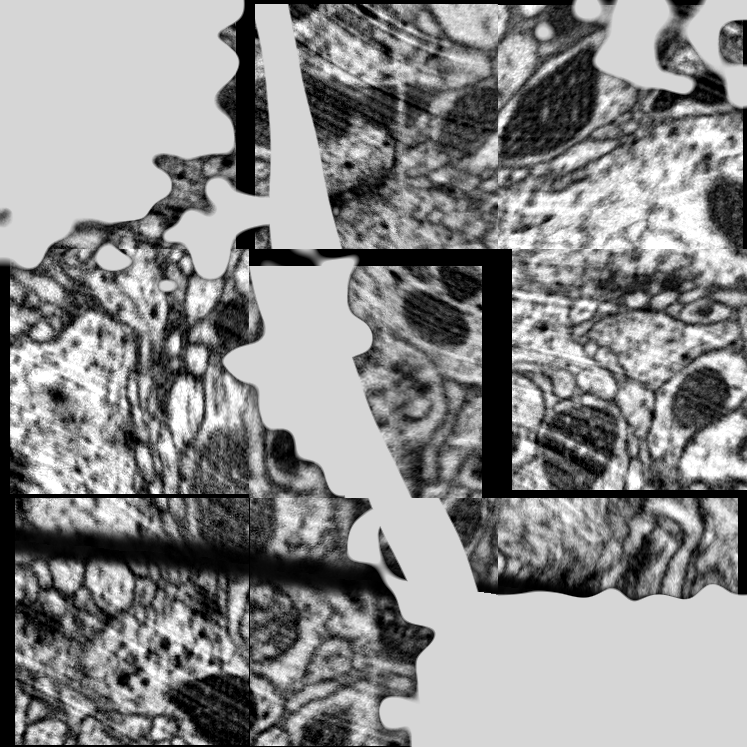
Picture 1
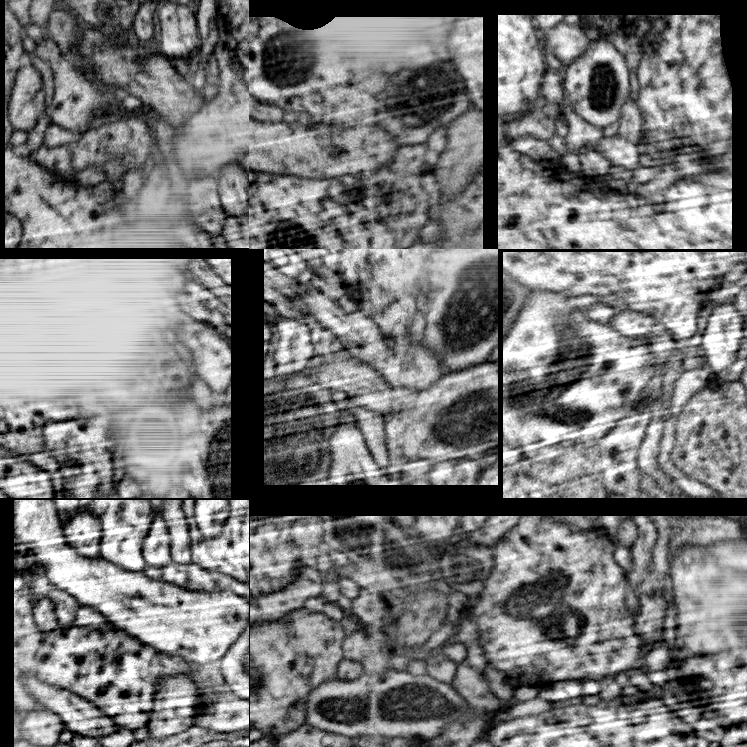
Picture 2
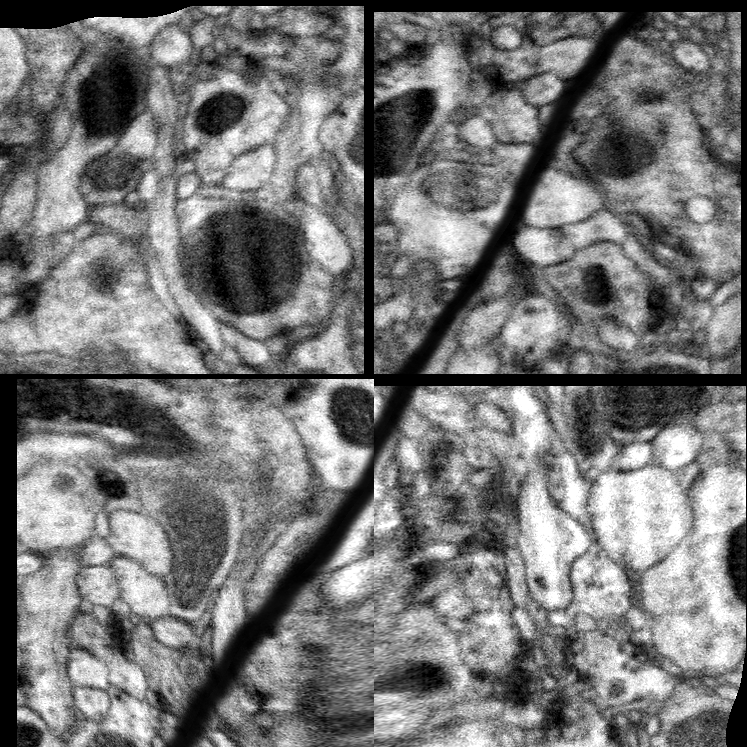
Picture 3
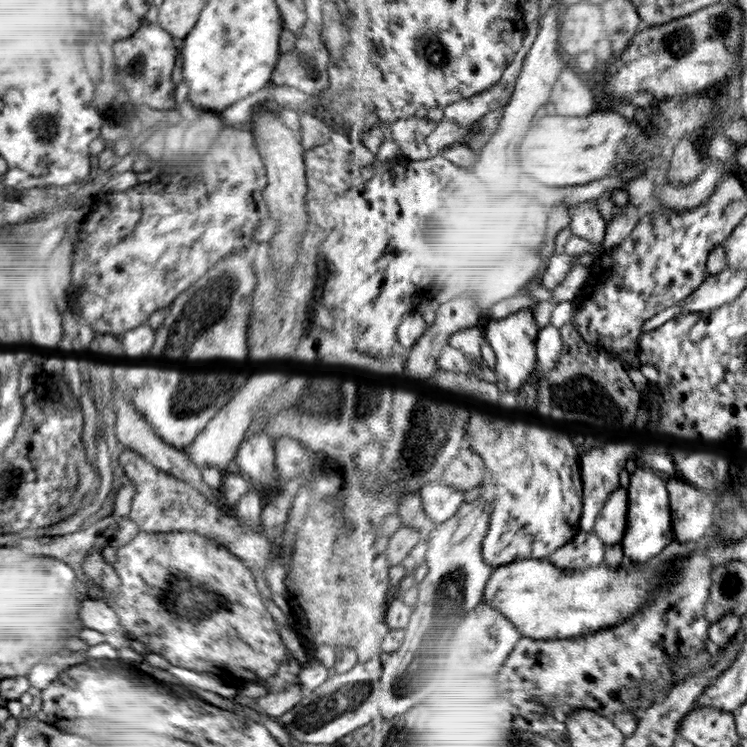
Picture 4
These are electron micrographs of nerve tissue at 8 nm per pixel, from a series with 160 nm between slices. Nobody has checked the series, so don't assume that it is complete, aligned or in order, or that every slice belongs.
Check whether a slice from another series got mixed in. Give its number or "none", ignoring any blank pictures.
3

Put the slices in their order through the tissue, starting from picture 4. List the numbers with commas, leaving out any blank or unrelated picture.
4, 2, 1

